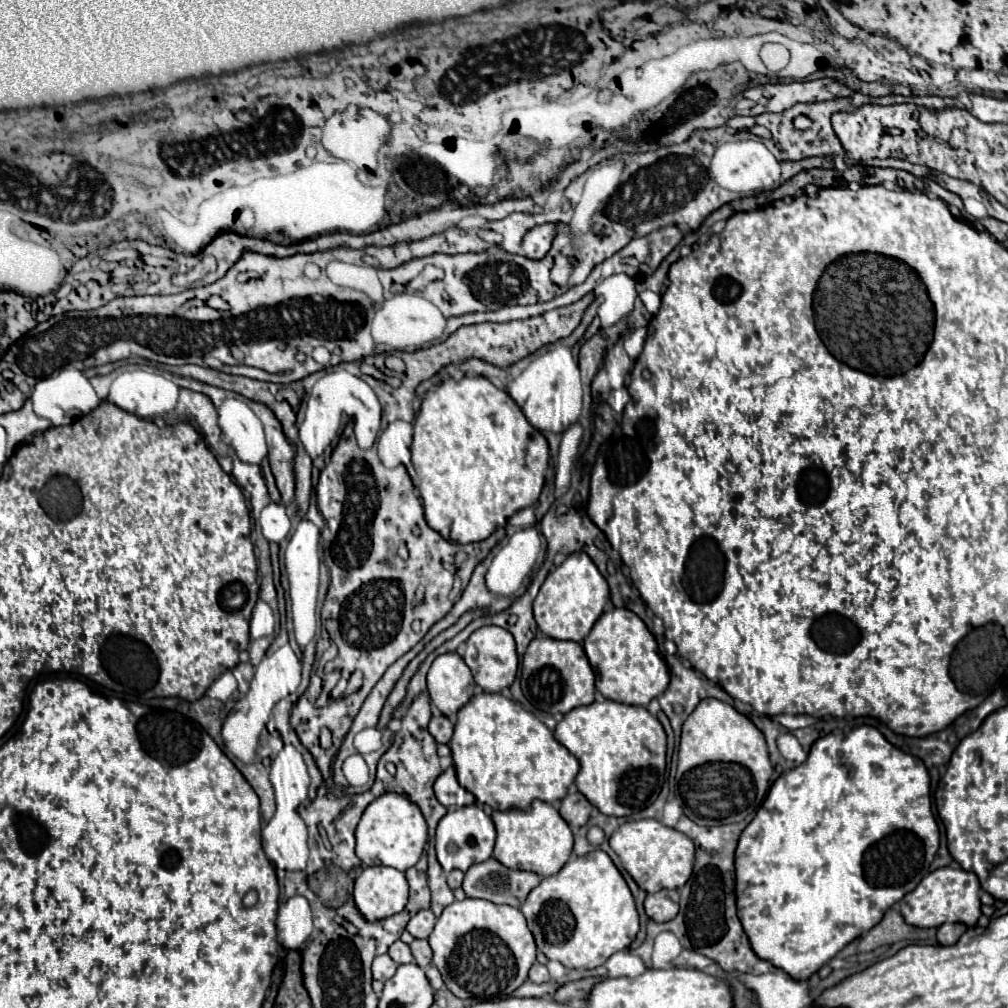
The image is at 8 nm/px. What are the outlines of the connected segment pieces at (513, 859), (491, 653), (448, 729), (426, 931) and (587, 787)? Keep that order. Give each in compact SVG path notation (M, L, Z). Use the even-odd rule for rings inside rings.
M533 801L529 809L493 811L491 819L497 829L493 857L499 859L505 867L535 871L541 877L549 877L555 875L567 863L573 851L573 833L567 821L559 815L559 811L553 805L545 801Z
M487 625L477 629L475 633L471 633L471 637L467 639L467 651L463 655L465 663L469 665L469 669L473 671L475 683L483 689L483 691L501 691L505 687L509 687L517 675L520 659L515 651L515 639L513 635L497 625Z
M445 715L433 717L429 721L429 731L431 731L431 735L435 737L437 743L449 743L449 739L453 735L453 721Z
M421 909L407 923L407 931L417 939L427 939L435 927L435 921L437 921L437 917L431 913L431 909Z
M609 699L575 707L557 723L553 735L577 757L581 769L575 785L601 813L627 817L657 799L665 781L667 737L663 725L645 707Z

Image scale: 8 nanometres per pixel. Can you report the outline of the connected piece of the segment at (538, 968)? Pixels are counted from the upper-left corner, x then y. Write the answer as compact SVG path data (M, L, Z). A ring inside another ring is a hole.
M535 963L535 965L531 967L531 971L529 971L529 979L531 979L533 983L545 983L545 981L549 981L549 971L547 971L547 967L541 965L541 963Z

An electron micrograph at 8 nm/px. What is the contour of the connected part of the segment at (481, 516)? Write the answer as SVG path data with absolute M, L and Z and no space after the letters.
M467 375L461 381L447 379L435 391L427 391L425 397L423 397L423 401L421 401L421 407L417 411L413 427L415 429L413 429L413 443L411 443L411 459L413 459L413 467L415 467L417 475L419 475L419 493L421 493L423 507L425 507L425 519L427 519L429 527L435 529L439 535L443 535L447 541L453 541L453 543L475 543L475 541L483 541L499 525L504 526L507 519L513 513L517 513L517 511L521 511L525 507L531 507L539 499L539 493L541 493L543 481L545 481L545 469L549 465L549 445L547 445L547 439L541 435L539 429L535 429L533 425L529 425L529 421L525 419L523 411L507 395L507 391L497 389L485 377L471 377L471 391L469 391L469 377Z

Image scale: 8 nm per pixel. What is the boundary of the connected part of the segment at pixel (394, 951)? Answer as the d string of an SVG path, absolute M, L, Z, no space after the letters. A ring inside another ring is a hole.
M395 941L395 943L389 947L389 957L391 957L395 963L411 963L411 961L413 961L413 955L411 955L409 945L405 945L403 941Z

